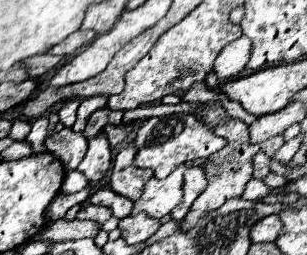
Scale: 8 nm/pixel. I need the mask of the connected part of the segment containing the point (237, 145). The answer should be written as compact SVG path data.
M231 117L231 119L227 119L225 123L219 123L219 125L215 127L215 133L221 135L221 137L225 137L225 139L227 139L227 145L225 145L219 153L211 155L211 157L209 157L211 163L207 163L207 165L203 167L209 185L207 185L205 193L197 197L197 201L193 203L191 211L187 213L187 217L179 223L179 231L193 229L193 227L197 225L197 221L199 221L205 213L219 209L219 207L225 203L225 199L229 199L229 197L239 197L239 195L243 193L243 189L245 189L245 183L251 179L251 173L253 173L253 155L263 150L259 145L255 145L255 143L249 141L249 127L247 127L241 119L233 119L233 117Z

